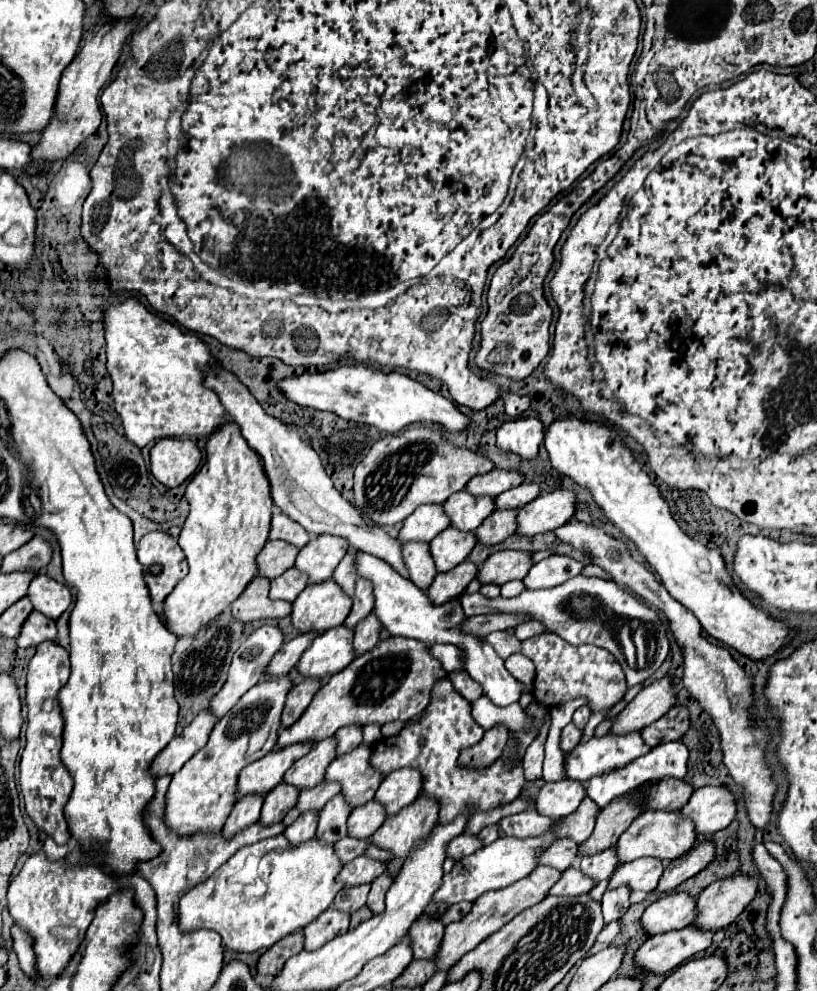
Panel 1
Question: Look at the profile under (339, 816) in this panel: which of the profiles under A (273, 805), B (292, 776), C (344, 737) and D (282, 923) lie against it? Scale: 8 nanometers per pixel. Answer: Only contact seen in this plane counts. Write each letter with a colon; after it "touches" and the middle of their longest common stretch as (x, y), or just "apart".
A: apart
B: apart
C: apart
D: touches (323, 841)

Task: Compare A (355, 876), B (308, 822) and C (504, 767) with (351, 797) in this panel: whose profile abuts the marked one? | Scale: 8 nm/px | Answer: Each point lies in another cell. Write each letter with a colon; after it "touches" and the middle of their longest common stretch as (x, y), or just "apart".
A: apart
B: apart
C: touches (371, 764)

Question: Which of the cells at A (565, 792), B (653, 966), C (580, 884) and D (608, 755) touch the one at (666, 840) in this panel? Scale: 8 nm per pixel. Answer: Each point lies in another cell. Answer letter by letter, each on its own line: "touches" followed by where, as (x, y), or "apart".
A: apart
B: apart
C: apart
D: apart

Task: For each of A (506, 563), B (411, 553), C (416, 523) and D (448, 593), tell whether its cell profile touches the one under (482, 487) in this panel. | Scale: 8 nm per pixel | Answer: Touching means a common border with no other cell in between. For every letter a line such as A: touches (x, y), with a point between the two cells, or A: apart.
A: apart
B: apart
C: apart
D: apart

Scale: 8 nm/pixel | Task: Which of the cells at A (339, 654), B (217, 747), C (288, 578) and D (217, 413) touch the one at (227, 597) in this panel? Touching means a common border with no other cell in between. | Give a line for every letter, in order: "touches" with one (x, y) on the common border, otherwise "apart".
A: apart
B: apart
C: apart
D: touches (216, 427)

